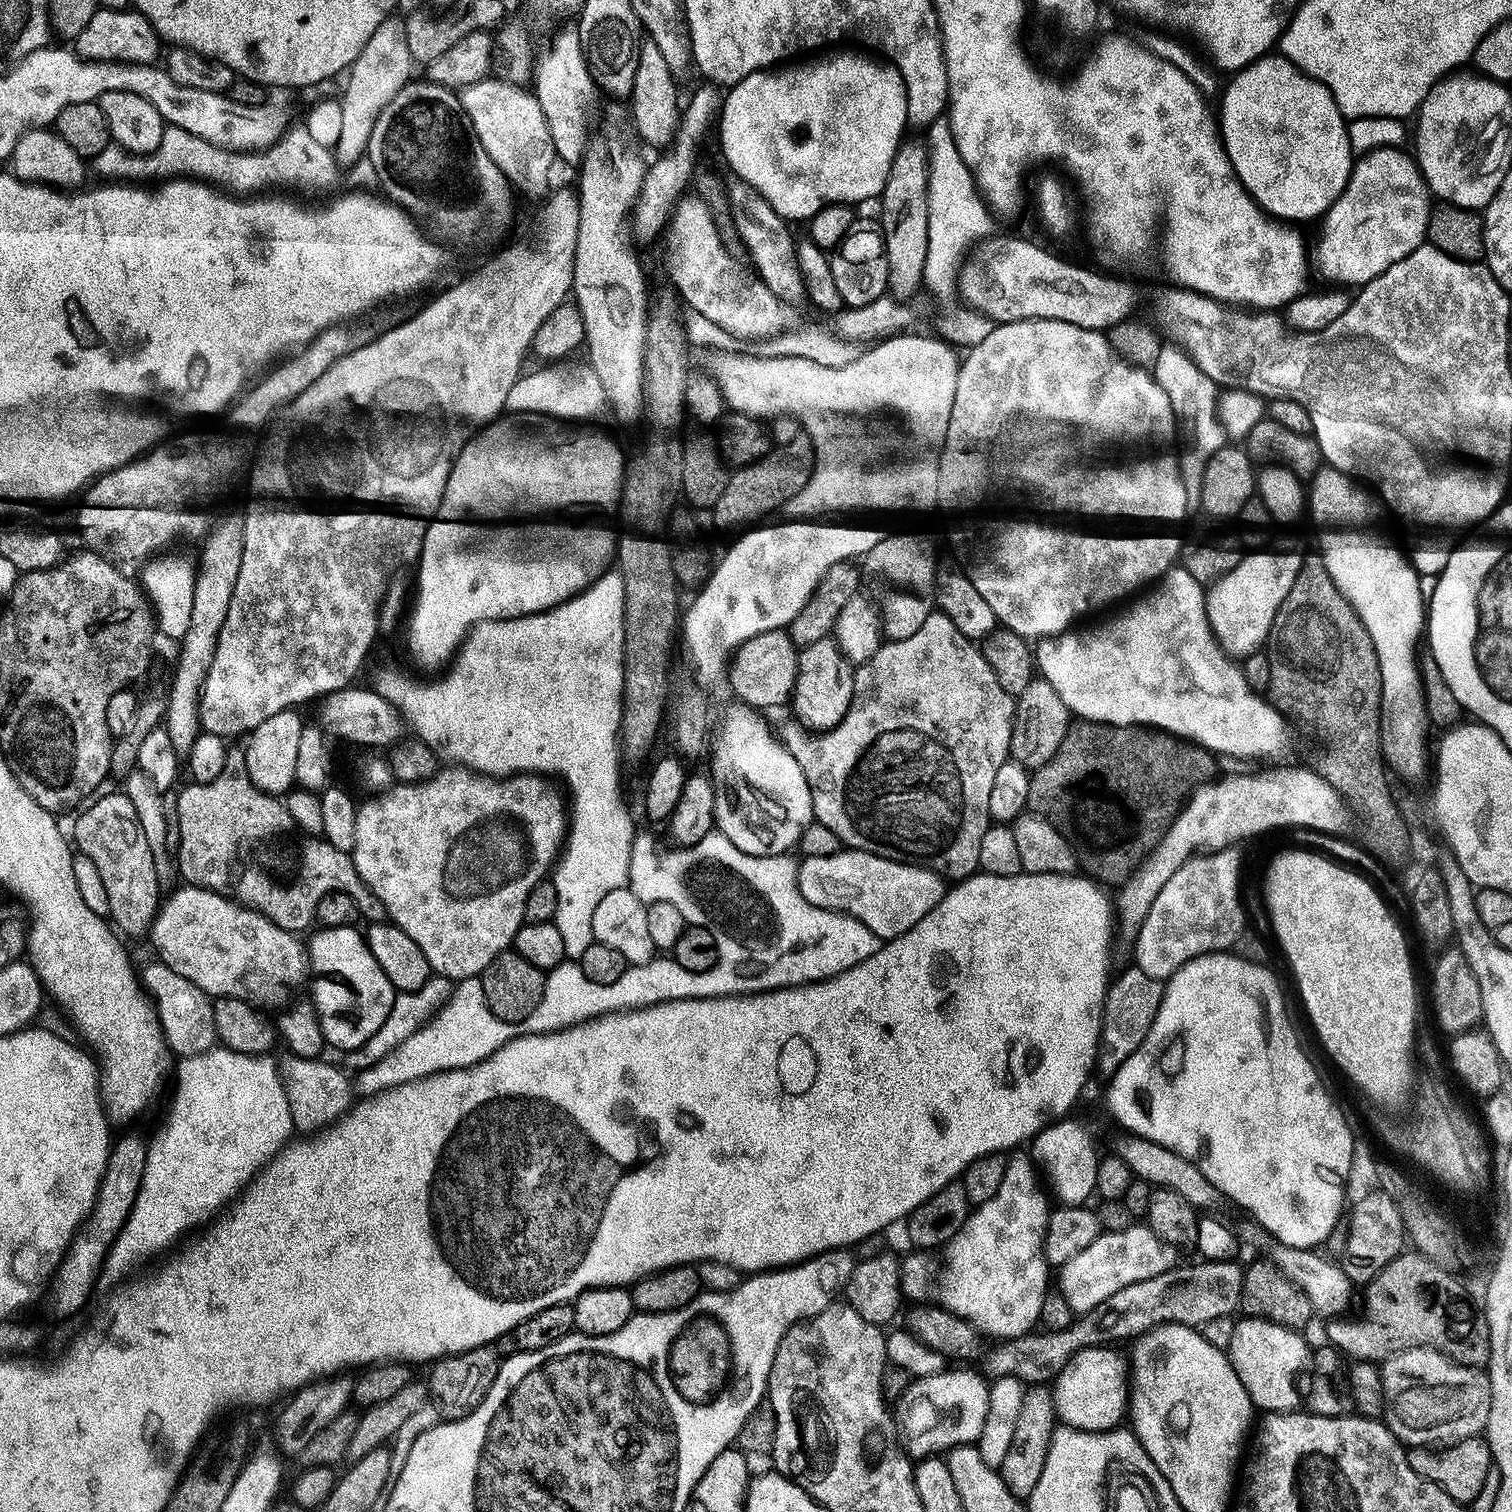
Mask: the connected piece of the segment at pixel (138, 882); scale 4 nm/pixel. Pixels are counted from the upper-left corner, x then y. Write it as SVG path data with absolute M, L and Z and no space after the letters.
M116 790L101 800L95 800L93 799L93 804L89 803L83 809L85 812L77 818L76 825L72 832L70 831L71 839L79 855L90 858L90 862L98 866L98 874L102 877L106 894L110 897L108 916L111 923L125 937L147 937L152 931L152 923L156 921L156 913L162 903L162 880L156 875L154 858L150 854L149 844L146 843L146 834L142 834L142 826L138 826L134 805L123 791Z

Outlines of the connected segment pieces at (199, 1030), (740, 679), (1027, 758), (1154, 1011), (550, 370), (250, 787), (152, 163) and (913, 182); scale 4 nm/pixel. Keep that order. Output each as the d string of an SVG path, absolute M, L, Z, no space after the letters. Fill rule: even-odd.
M153 962L142 968L142 983L160 1019L164 1038L168 1041L169 1049L177 1052L177 1057L197 1056L199 1052L207 1052L217 1043L214 1030L213 997L204 993L194 982L182 978L170 966Z
M782 628L758 634L733 652L726 673L726 681L732 687L741 705L757 710L776 708L779 704L787 705L792 699L798 678L798 658L800 653L792 637Z
M1034 678L1022 694L1015 697L1016 717L1012 723L1012 737L1008 751L1011 759L1029 770L1044 766L1054 758L1060 743L1066 738L1069 725L1074 720L1073 713L1069 712L1066 702L1058 698L1058 690L1050 686L1043 678Z
M1129 966L1120 977L1111 981L1106 993L1104 1005L1104 1026L1100 1030L1100 1050L1094 1065L1097 1073L1110 1078L1142 1046L1154 1018L1158 1014L1158 1006L1164 997L1164 984L1144 974L1135 966Z
M556 362L551 366L540 366L537 372L525 371L516 379L514 386L510 386L510 394L506 394L506 409L512 414L524 414L520 412L537 412L540 416L548 416L544 418L555 418L560 422L588 422L584 420L592 420L599 414L603 408L606 408L604 399L604 391L600 385L600 379L596 373L591 370L579 368L576 364L568 364L572 362Z
M229 747L226 754L226 766L222 766L222 774L217 780L213 780L211 784L188 782L184 789L179 789L178 796L179 799L176 801L180 831L178 872L188 879L185 881L190 882L191 887L211 888L213 892L221 894L229 892L244 907L265 916L284 932L293 934L300 934L303 928L313 927L314 921L310 919L310 914L316 914L316 903L323 896L333 892L350 896L359 917L362 920L365 919L367 923L383 923L387 919L385 907L362 882L351 855L330 846L328 840L303 834L297 828L294 818L287 812L283 799L258 790L254 782L250 782L243 747ZM231 848L236 852L244 852L240 856L240 865L216 858L215 852L220 856L228 856L232 852Z
M168 126L162 134L162 142L158 142L153 152L131 152L121 144L110 142L96 155L94 164L104 178L111 178L116 182L163 182L169 178L195 178L219 186L232 194L256 194L261 190L271 189L268 188L271 184L297 184L300 188L324 188L338 172L333 149L322 146L316 139L310 138L310 130L302 126L289 127L280 139L258 152L232 152L229 148L214 146L186 130Z
M911 138L901 143L898 154L894 154L894 166L890 168L888 181L878 197L884 213L879 227L884 238L884 257L888 263L888 292L900 298L912 298L924 283L926 270L929 219L927 218L929 150Z

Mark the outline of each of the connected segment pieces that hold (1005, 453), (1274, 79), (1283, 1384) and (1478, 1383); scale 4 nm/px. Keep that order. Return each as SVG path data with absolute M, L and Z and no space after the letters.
M1019 320L996 324L993 333L984 342L967 349L966 355L968 357L963 357L960 365L958 390L954 390L954 410L950 410L950 426L946 430L944 449L940 452L938 504L952 515L953 522L960 527L960 540L968 555L967 574L978 594L982 594L990 610L994 610L997 621L1029 642L1055 638L1069 631L1075 620L1107 604L1119 605L1127 601L1145 586L1159 580L1177 563L1182 540L1179 535L1176 537L1176 523L1190 506L1180 478L1176 445L1178 421L1170 406L1170 398L1166 398L1166 390L1158 386L1155 375L1147 368L1129 364L1112 348L1107 335L1095 328L1074 326L1061 320Z
M1265 54L1252 64L1241 68L1239 72L1231 77L1232 80L1224 88L1224 101L1218 108L1218 131L1220 138L1224 142L1224 152L1228 155L1228 161L1232 164L1232 169L1236 171L1236 177L1240 180L1240 185L1249 192L1259 204L1262 211L1269 217L1280 222L1296 222L1292 220L1312 220L1323 217L1324 213L1331 208L1342 194L1342 190L1347 186L1348 179L1352 173L1354 163L1354 153L1352 143L1348 137L1349 121L1340 112L1340 107L1334 102L1330 90L1322 82L1318 82L1312 76L1307 76L1301 68L1291 64L1287 58L1279 54Z
M1240 1318L1234 1326L1234 1338L1226 1349L1242 1386L1257 1409L1269 1412L1290 1412L1301 1403L1302 1396L1296 1393L1296 1375L1305 1371L1310 1360L1310 1347L1299 1331L1278 1326L1269 1320Z
M1436 1346L1428 1347L1406 1347L1379 1365L1384 1424L1405 1446L1447 1446L1480 1436L1488 1426L1492 1397L1487 1371L1461 1364Z

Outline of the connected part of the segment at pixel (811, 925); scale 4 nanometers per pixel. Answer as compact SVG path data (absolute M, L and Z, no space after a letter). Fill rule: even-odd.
M640 830L640 831L637 831L637 833L636 833L636 837L635 837L635 838L634 838L634 842L633 842L633 843L632 843L632 853L631 853L631 854L630 854L630 874L629 874L629 875L628 875L628 884L629 884L629 885L630 885L630 890L631 890L631 892L632 892L632 893L633 893L633 894L634 894L634 895L636 895L636 897L637 897L637 898L638 898L638 899L639 899L639 900L643 900L643 901L645 901L645 902L648 902L648 901L651 901L651 900L652 900L652 899L653 899L653 898L655 898L655 899L657 899L657 900L665 900L665 901L666 901L666 902L670 902L670 903L673 903L673 904L674 904L674 906L676 906L676 907L677 907L677 908L678 908L678 911L679 911L679 913L680 913L680 914L682 914L682 918L683 918L683 919L684 919L684 920L685 920L685 921L686 921L686 922L687 922L687 923L688 923L688 924L689 924L689 925L693 925L693 924L697 924L697 925L698 925L698 926L702 926L702 927L703 927L703 928L705 928L705 929L706 929L706 930L710 930L710 934L714 934L714 942L715 942L715 943L716 943L716 963L715 963L715 964L713 964L713 965L712 965L712 967L710 967L710 968L708 968L708 969L706 969L706 971L705 971L705 972L687 972L687 971L686 971L686 970L682 970L682 966L678 966L678 962L677 962L677 961L676 961L676 960L673 960L673 959L671 959L671 958L665 958L665 960L660 960L660 959L661 959L661 958L653 958L653 959L652 959L652 960L651 960L651 961L650 961L650 962L649 962L649 964L637 964L637 965L635 965L635 967L633 967L633 968L632 968L632 969L631 969L631 971L626 971L626 972L624 972L624 973L623 973L623 974L622 974L622 978L618 978L618 982L610 982L610 983L609 983L609 984L599 984L599 983L598 983L598 982L590 982L590 978L586 978L586 974L582 974L582 970L581 970L581 969L580 969L580 966L579 966L579 963L576 963L576 962L565 962L565 963L563 963L563 964L559 964L559 966L558 966L558 967L557 967L557 968L553 968L553 969L551 969L551 971L549 971L549 972L548 972L548 973L547 973L547 976L546 976L546 979L545 979L545 982L544 982L544 988L543 988L543 996L542 996L542 998L541 998L541 999L540 999L540 1000L539 1000L539 1004L538 1004L538 1006L536 1006L536 1007L535 1007L535 1008L534 1008L534 1011L533 1011L533 1013L532 1013L532 1014L531 1014L531 1015L528 1015L528 1016L527 1016L527 1018L526 1018L526 1019L525 1019L525 1020L524 1020L524 1022L523 1022L523 1023L508 1023L508 1022L506 1022L506 1021L505 1021L505 1020L504 1020L504 1019L500 1019L500 1018L498 1018L498 1017L497 1017L497 1016L496 1016L496 1015L494 1015L494 1013L493 1013L493 1012L492 1012L492 1011L491 1011L491 1010L490 1010L490 1008L489 1008L489 1006L488 1006L488 1004L487 1004L487 1003L486 1003L486 1002L485 1002L485 998L484 998L484 991L483 991L483 990L482 990L482 984L481 984L481 982L480 982L480 979L479 979L479 977L472 977L472 978L470 978L470 979L464 979L464 980L461 980L461 981L459 981L459 982L458 982L458 983L457 983L457 984L456 984L456 985L455 985L455 988L456 988L456 990L455 990L455 991L454 991L454 992L453 992L453 994L452 994L452 988L454 988L454 984L453 984L453 981L451 981L451 980L447 980L447 978L445 978L445 976L438 976L438 975L435 975L435 974L434 974L434 975L432 975L432 977L430 977L430 978L429 978L429 979L428 979L428 981L427 981L427 982L426 982L426 986L422 986L422 987L421 987L421 988L419 988L419 989L418 989L418 990L410 990L410 991L409 991L409 992L397 992L397 994L396 994L396 997L395 997L395 998L394 998L394 1006L390 1006L390 1014L386 1014L386 1022L382 1022L382 1026L378 1026L378 1030L377 1030L377 1031L376 1031L376 1033L374 1033L374 1035L372 1035L372 1036L371 1036L371 1037L370 1037L370 1039L368 1039L368 1041L366 1041L366 1042L365 1042L365 1043L364 1043L364 1045L362 1045L362 1047L360 1047L360 1048L358 1048L358 1049L355 1049L355 1051L353 1051L353 1052L352 1052L352 1053L351 1053L351 1056L352 1056L352 1064L353 1064L353 1066L354 1066L354 1067L356 1067L356 1068L366 1068L366 1069L364 1069L364 1070L362 1070L362 1071L360 1071L360 1072L359 1072L359 1073L358 1073L358 1074L357 1074L357 1075L356 1075L356 1076L355 1076L355 1074L354 1074L354 1075L353 1075L353 1078L352 1078L352 1083L353 1083L353 1093L354 1093L354 1094L355 1094L355 1095L356 1095L356 1096L357 1096L357 1097L360 1097L360 1098L367 1098L367 1097L369 1097L369 1096L375 1096L375 1095L376 1095L376 1094L378 1094L378 1093L380 1093L380 1092L382 1092L382 1091L384 1091L384 1090L385 1090L385 1089L387 1089L387 1088L396 1088L396 1087L397 1087L397 1086L398 1086L398 1085L404 1085L404 1084L405 1084L405 1083L406 1083L406 1082L410 1082L410 1081L414 1081L414 1080L420 1080L420 1079L421 1079L421 1078L422 1078L422 1077L426 1077L426 1076L430 1076L430 1075L432 1075L432 1074L434 1074L434 1073L438 1073L438 1072L447 1072L447 1071L448 1071L448 1070L450 1070L450 1069L456 1069L456 1068L466 1068L466 1067L468 1067L468 1066L470 1066L470 1065L474 1065L474 1064L476 1064L476 1063L477 1063L477 1062L478 1062L478 1061L480 1061L480 1060L485 1060L485 1058L487 1058L487 1057L489 1057L489 1056L490 1056L490 1055L491 1055L491 1054L492 1054L492 1053L494 1053L494 1052L496 1052L496 1051L497 1051L497 1050L498 1050L498 1049L500 1049L500 1048L501 1048L501 1046L503 1046L503 1045L504 1045L504 1044L507 1044L507 1043L508 1043L508 1042L509 1042L509 1041L511 1041L511 1040L512 1040L512 1039L513 1039L513 1038L514 1038L514 1037L518 1037L518 1036L525 1036L525 1035L536 1035L536 1034L538 1034L538 1033L548 1033L548 1032L554 1032L554 1031L557 1031L557 1030L563 1030L563 1029L566 1029L566 1028L570 1028L570 1027L572 1027L572 1025L573 1025L573 1024L575 1024L575 1023L577 1023L577 1022L583 1022L583 1021L586 1021L586 1020L590 1020L590 1019L593 1019L593 1018L595 1018L595 1017L597 1017L597 1016L606 1016L606 1015L608 1015L608 1013L610 1013L610 1012L615 1012L615 1011L617 1011L617 1010L631 1010L631 1009L633 1009L633 1008L648 1008L648 1007L649 1007L649 1006L650 1006L650 1005L651 1005L651 1004L660 1004L660 1003L661 1003L661 1002L663 1002L663 1000L689 1000L689 999L690 999L690 998L714 998L714 997L715 997L715 996L746 996L746 995L749 995L749 994L751 994L751 993L753 993L753 992L773 992L773 990L775 990L775 988L794 988L794 987L796 987L796 985L797 985L797 984L815 984L815 983L817 983L817 982L819 982L819 981L822 981L822 980L829 980L829 979L830 979L830 977L831 977L831 976L836 976L836 975L838 975L838 974L839 974L839 973L840 973L840 972L844 972L844 971L846 971L846 969L847 969L847 968L852 968L852 967L854 967L854 965L856 965L856 964L857 964L857 963L858 963L858 962L862 962L862 961L863 961L863 960L865 960L865 959L866 959L866 958L870 958L870 957L871 957L871 956L872 956L872 955L874 955L874 954L875 954L875 953L876 953L876 951L878 951L878 950L879 950L879 949L880 949L880 948L881 948L881 947L882 947L882 941L881 941L881 938L880 938L880 936L879 936L879 935L878 935L878 934L874 934L874 930L870 930L870 929L869 929L869 928L867 928L867 927L866 927L866 925L865 925L865 924L864 924L864 923L863 923L863 922L862 922L862 921L860 921L860 920L859 920L859 919L858 919L858 918L854 918L854 917L853 917L853 916L849 916L849 915L848 915L848 913L847 913L847 912L831 912L831 911L830 911L830 910L826 910L826 909L825 909L825 908L819 908L819 907L818 907L818 906L812 906L812 905L811 905L811 904L810 904L810 902L806 902L806 898L802 898L802 894L801 894L801 893L800 893L800 891L799 891L799 890L798 890L798 878L797 878L797 877L796 877L796 869L797 869L797 867L798 867L798 864L797 864L797 861L796 861L796 860L795 860L795 859L794 859L794 860L793 860L793 861L792 861L792 860L791 860L791 859L792 859L792 858L793 858L793 857L792 857L792 856L791 856L791 855L788 855L788 854L785 854L785 855L783 855L783 856L751 856L751 855L750 855L750 854L746 854L746 853L745 853L745 852L743 852L743 851L742 851L742 850L738 850L738 849L737 849L737 848L735 848L735 846L734 846L734 845L733 845L733 844L732 844L732 843L731 843L731 842L729 842L729 840L728 840L728 839L727 839L727 838L726 838L726 837L724 837L724 836L723 836L723 835L722 835L722 834L721 834L721 833L720 833L720 832L719 832L719 830L714 830L714 831L713 831L713 832L711 832L711 833L710 833L710 834L706 834L706 838L702 838L702 842L698 842L698 843L697 843L697 844L695 844L695 845L694 845L694 846L690 846L690 847L689 847L689 848L681 848L681 847L679 847L679 846L676 846L676 847L673 847L673 848L672 848L672 849L671 849L671 850L672 850L672 851L673 851L673 852L667 852L667 850L666 850L666 849L664 849L664 848L659 848L659 846L658 846L658 845L656 845L656 840L655 840L655 838L654 838L654 837L652 837L652 836L651 836L651 834L650 834L650 833L648 833L648 832L644 832L644 830ZM444 1003L446 1003L446 1004L445 1004L445 1006L444 1006L444 1008L443 1008L443 1009L442 1009L442 1010L441 1010L441 1011L440 1011L440 1012L439 1012L439 1014L438 1014L438 1016L436 1016L436 1017L434 1017L434 1018L433 1018L433 1019L432 1019L432 1020L431 1020L431 1021L430 1021L430 1022L429 1022L429 1023L428 1023L428 1024L426 1024L426 1025L424 1025L424 1026L423 1026L423 1024L424 1024L424 1023L426 1023L426 1022L427 1022L427 1020L428 1020L428 1019L430 1019L430 1018L431 1018L431 1016L432 1016L432 1015L434 1015L434 1014L435 1014L435 1012L436 1012L436 1011L438 1011L438 1010L439 1010L439 1008L440 1008L440 1007L442 1007L442 1006L443 1006L443 1004L444 1004Z

